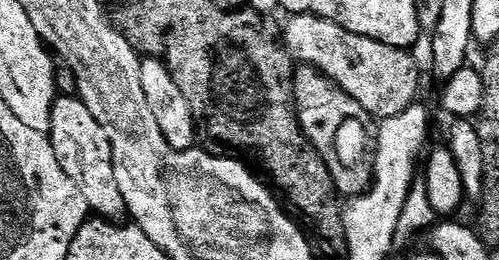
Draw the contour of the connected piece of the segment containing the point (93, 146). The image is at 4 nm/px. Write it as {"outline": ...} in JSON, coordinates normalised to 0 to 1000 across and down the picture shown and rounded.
{"outline":[[[116,369],[106,392],[94,523],[106,558],[110,612],[118,612],[118,642],[126,642],[126,658],[134,658],[134,688],[142,688],[150,719],[158,719],[158,738],[166,765],[174,765],[180,808],[202,842],[248,838],[255,808],[246,735],[238,735],[238,704],[230,688],[222,550],[206,488],[198,488],[190,442],[174,427],[160,373]]]}

